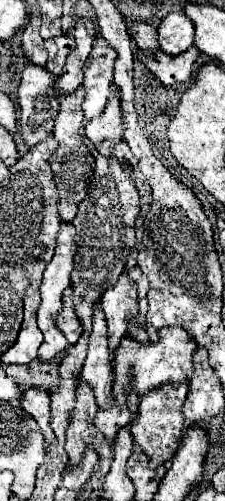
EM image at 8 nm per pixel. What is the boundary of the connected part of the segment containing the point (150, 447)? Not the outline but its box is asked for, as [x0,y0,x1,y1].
[129,383,187,469]

